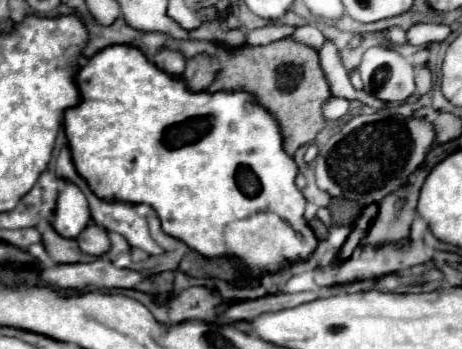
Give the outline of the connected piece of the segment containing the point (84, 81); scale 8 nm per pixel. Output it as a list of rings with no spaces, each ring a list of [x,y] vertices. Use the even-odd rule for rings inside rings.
[[[130,46],[104,48],[102,52],[94,54],[88,60],[88,64],[76,72],[74,80],[78,84],[82,100],[74,108],[68,108],[64,112],[64,128],[66,128],[66,138],[68,138],[74,166],[78,170],[78,174],[90,184],[90,188],[96,196],[100,196],[104,200],[150,204],[158,212],[166,234],[182,240],[192,250],[200,252],[204,258],[230,256],[236,262],[240,262],[240,266],[256,278],[260,278],[264,274],[274,274],[294,262],[302,262],[312,256],[312,252],[318,246],[318,238],[316,238],[314,230],[308,226],[308,222],[304,220],[306,198],[302,196],[302,192],[294,184],[294,178],[298,174],[298,166],[282,148],[282,136],[280,136],[278,122],[274,120],[274,116],[270,116],[270,112],[266,112],[260,104],[256,104],[254,96],[250,96],[246,92],[234,92],[234,94],[230,94],[230,92],[216,92],[216,94],[198,92],[198,94],[194,94],[186,88],[184,80],[180,80],[180,78],[174,80],[172,76],[166,76],[166,72],[154,68],[154,64],[150,64],[146,60],[146,56],[142,52],[138,52],[138,48],[130,48]]]

